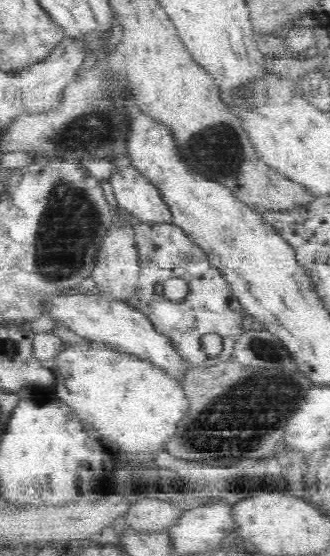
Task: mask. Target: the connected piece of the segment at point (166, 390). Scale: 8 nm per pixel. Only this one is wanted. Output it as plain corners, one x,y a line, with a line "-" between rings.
97,343
79,344
79,346
65,346
54,356
49,365
54,374
52,388
48,391
55,399
66,402
83,420
91,422
101,436
119,440
119,448
127,452
143,452
143,454
157,454
163,450
165,442
179,432
181,420
189,412
189,398
187,398
183,384
169,378
161,369
127,354
119,354
111,348

